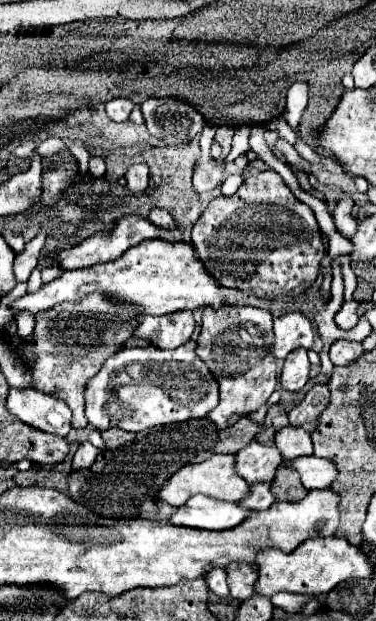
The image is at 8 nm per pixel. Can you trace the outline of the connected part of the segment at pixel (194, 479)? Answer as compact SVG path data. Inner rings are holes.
M213 455L203 463L195 463L195 465L185 465L181 471L177 471L177 475L171 475L165 483L165 487L161 487L161 491L157 491L157 499L165 501L169 505L183 505L189 497L203 493L209 495L213 499L225 499L225 501L239 501L241 497L247 495L249 485L243 477L239 477L233 471L233 463L235 457L233 455Z

